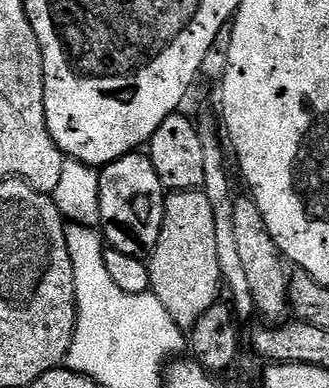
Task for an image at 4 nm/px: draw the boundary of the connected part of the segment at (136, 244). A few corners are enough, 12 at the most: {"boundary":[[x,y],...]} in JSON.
{"boundary":[[144,153],[100,171],[99,230],[144,259],[167,191]]}

